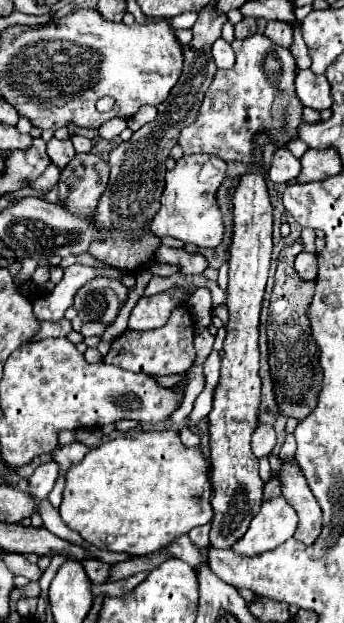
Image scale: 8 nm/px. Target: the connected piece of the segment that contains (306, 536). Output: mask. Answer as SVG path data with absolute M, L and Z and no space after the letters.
M296 460L282 462L280 484L282 484L282 496L298 514L298 528L294 538L304 544L312 544L316 540L316 534L320 534L322 512Z

